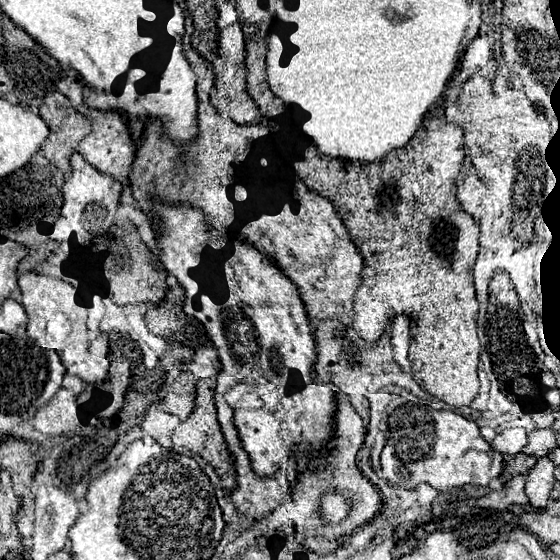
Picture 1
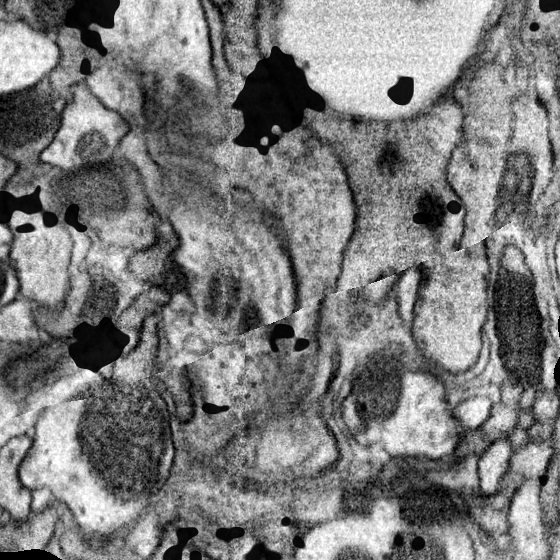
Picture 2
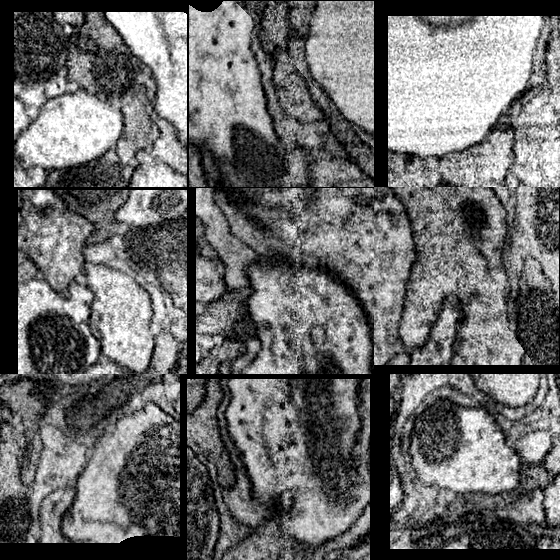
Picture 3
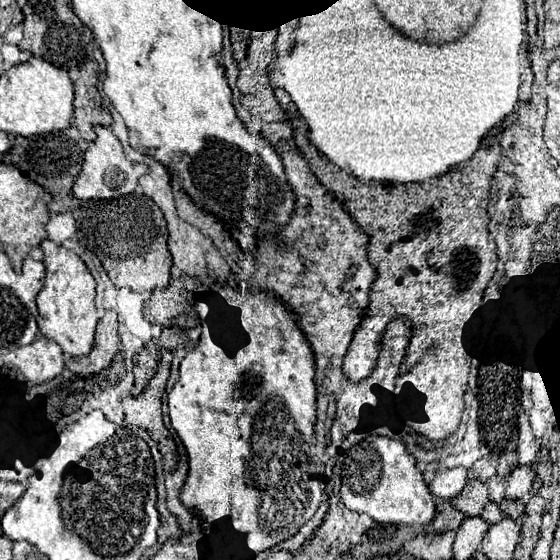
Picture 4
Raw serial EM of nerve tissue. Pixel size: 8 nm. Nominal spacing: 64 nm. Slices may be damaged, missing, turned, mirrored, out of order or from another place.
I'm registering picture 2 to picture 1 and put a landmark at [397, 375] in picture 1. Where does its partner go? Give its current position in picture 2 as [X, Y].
[398, 331]

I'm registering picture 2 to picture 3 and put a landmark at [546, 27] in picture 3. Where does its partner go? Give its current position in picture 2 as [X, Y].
[500, 3]

